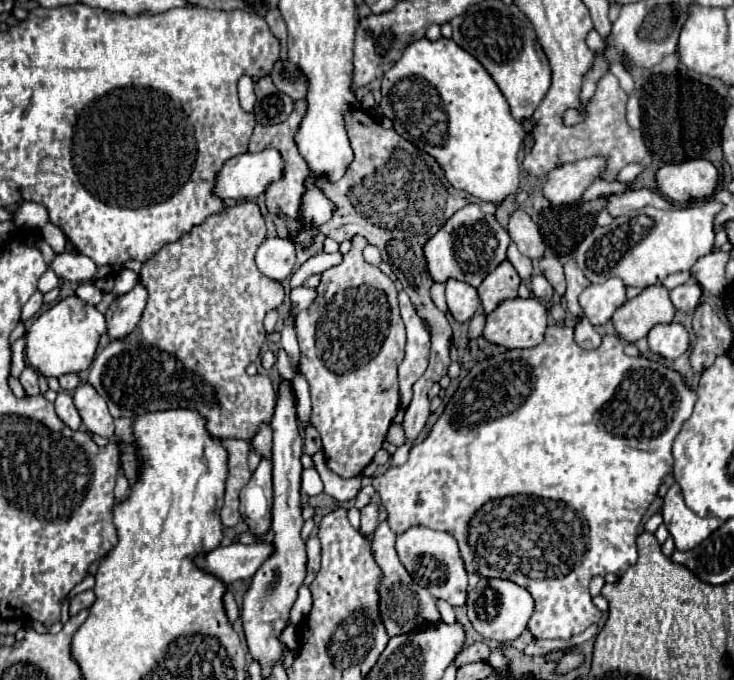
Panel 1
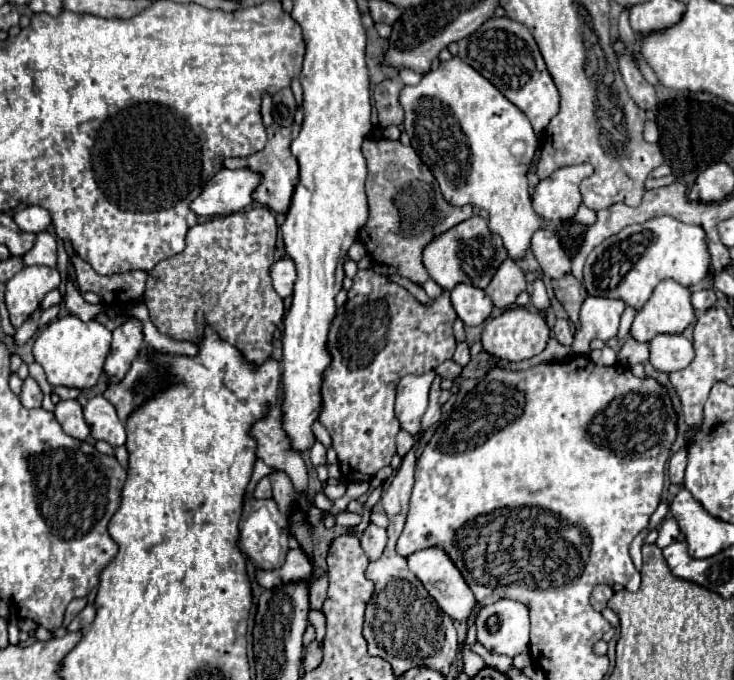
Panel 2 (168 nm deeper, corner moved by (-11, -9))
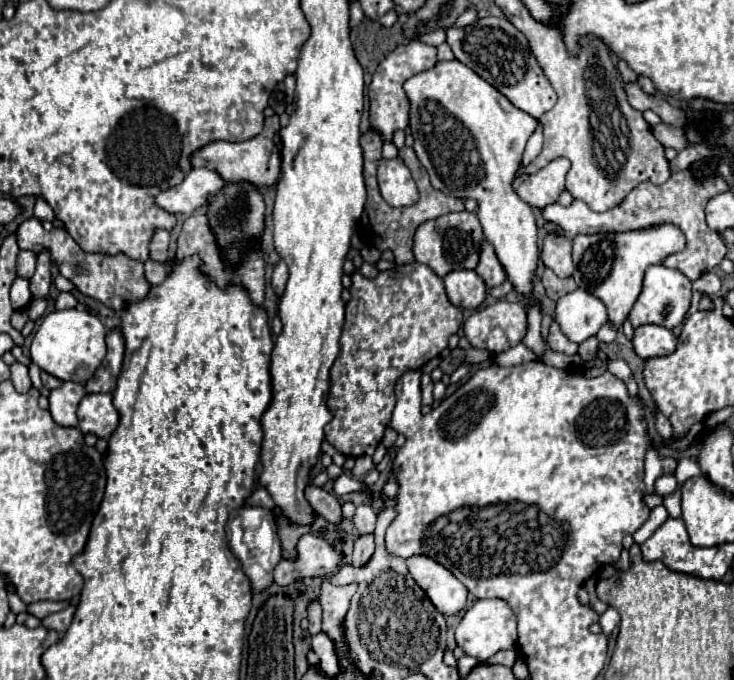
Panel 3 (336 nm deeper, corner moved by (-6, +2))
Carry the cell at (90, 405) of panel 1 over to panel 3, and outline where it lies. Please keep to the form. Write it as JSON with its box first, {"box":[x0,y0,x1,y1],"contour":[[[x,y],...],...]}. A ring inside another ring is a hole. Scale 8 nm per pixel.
{"box":[78,394,120,438],"contour":[[[86,394],[78,406],[78,420],[84,434],[92,432],[98,438],[110,438],[120,422],[112,394]]]}

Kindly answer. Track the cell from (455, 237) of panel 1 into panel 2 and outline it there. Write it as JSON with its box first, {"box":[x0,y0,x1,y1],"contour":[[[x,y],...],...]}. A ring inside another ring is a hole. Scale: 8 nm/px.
{"box":[423,215,507,291],"contour":[[[479,215],[451,227],[443,235],[435,237],[423,249],[423,265],[429,271],[429,277],[443,289],[451,291],[457,283],[469,283],[479,289],[485,289],[495,275],[497,267],[507,259],[507,251],[503,249],[503,241],[487,229],[487,221]]]}

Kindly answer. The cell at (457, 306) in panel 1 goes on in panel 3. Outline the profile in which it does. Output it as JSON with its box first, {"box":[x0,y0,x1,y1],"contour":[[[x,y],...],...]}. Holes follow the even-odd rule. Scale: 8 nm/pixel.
{"box":[444,270,486,310],"contour":[[[454,270],[444,276],[450,302],[464,310],[476,310],[486,298],[486,284],[474,270]]]}

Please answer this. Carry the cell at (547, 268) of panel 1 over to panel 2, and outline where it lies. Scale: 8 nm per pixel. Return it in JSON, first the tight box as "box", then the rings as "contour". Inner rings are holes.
{"box":[553,275,587,325],"contour":[[[565,275],[563,279],[553,279],[553,293],[559,299],[559,303],[563,305],[563,309],[567,311],[569,319],[577,325],[577,317],[579,317],[579,307],[585,301],[587,293],[583,289],[583,285],[573,277],[573,275]]]}

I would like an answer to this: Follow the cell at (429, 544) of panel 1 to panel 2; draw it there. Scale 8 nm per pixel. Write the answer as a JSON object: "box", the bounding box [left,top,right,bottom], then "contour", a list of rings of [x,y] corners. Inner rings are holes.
{"box":[407,547,475,621],"contour":[[[431,547],[431,549],[417,551],[411,557],[407,557],[407,561],[409,561],[409,569],[423,583],[423,587],[429,591],[429,595],[437,601],[437,605],[443,609],[443,613],[447,613],[455,621],[463,621],[471,615],[471,611],[475,607],[475,595],[467,587],[467,583],[461,577],[459,569],[453,565],[453,561],[441,549]]]}

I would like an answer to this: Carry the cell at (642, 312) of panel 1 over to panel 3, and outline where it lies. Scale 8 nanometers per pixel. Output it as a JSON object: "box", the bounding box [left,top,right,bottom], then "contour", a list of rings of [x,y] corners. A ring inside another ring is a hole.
{"box":[628,264,692,328],"contour":[[[664,264],[650,266],[644,276],[644,288],[634,304],[634,308],[628,314],[628,320],[632,322],[634,328],[642,324],[660,324],[664,328],[674,328],[684,322],[684,316],[690,308],[690,298],[692,298],[692,284],[686,276],[682,276],[678,270],[666,268]]]}

